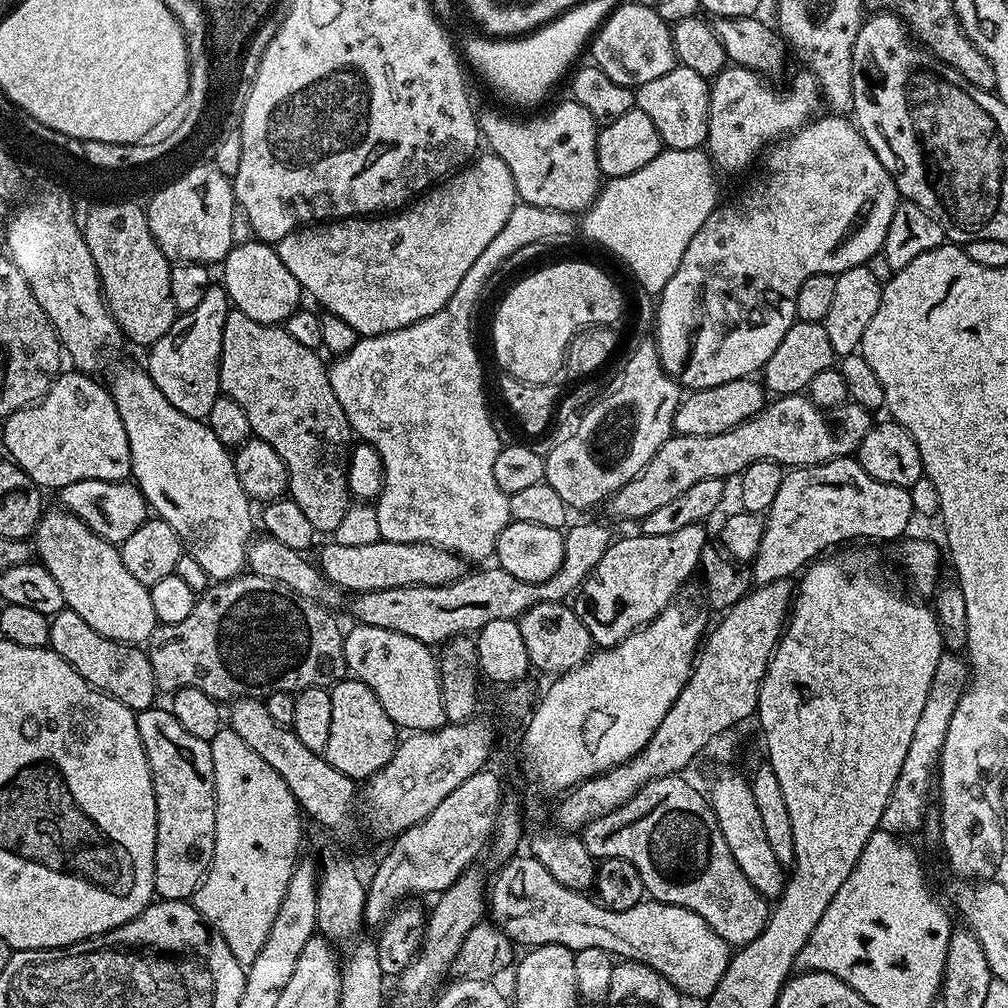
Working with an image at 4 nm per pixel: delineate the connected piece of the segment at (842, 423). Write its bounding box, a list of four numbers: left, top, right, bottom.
[608,394,874,521]

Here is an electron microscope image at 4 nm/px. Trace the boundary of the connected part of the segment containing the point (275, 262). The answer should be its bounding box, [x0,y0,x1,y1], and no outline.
[222,238,302,326]

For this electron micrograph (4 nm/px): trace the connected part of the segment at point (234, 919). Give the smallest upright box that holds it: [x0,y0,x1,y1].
[190,726,302,966]

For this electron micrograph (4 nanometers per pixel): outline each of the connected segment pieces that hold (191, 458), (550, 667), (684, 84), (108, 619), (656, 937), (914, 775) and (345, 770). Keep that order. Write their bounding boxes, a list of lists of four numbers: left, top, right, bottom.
[[106,364,254,581],[518,600,594,674],[635,66,710,150],[34,510,158,645],[486,854,730,997],[880,650,970,836],[322,678,397,782]]

